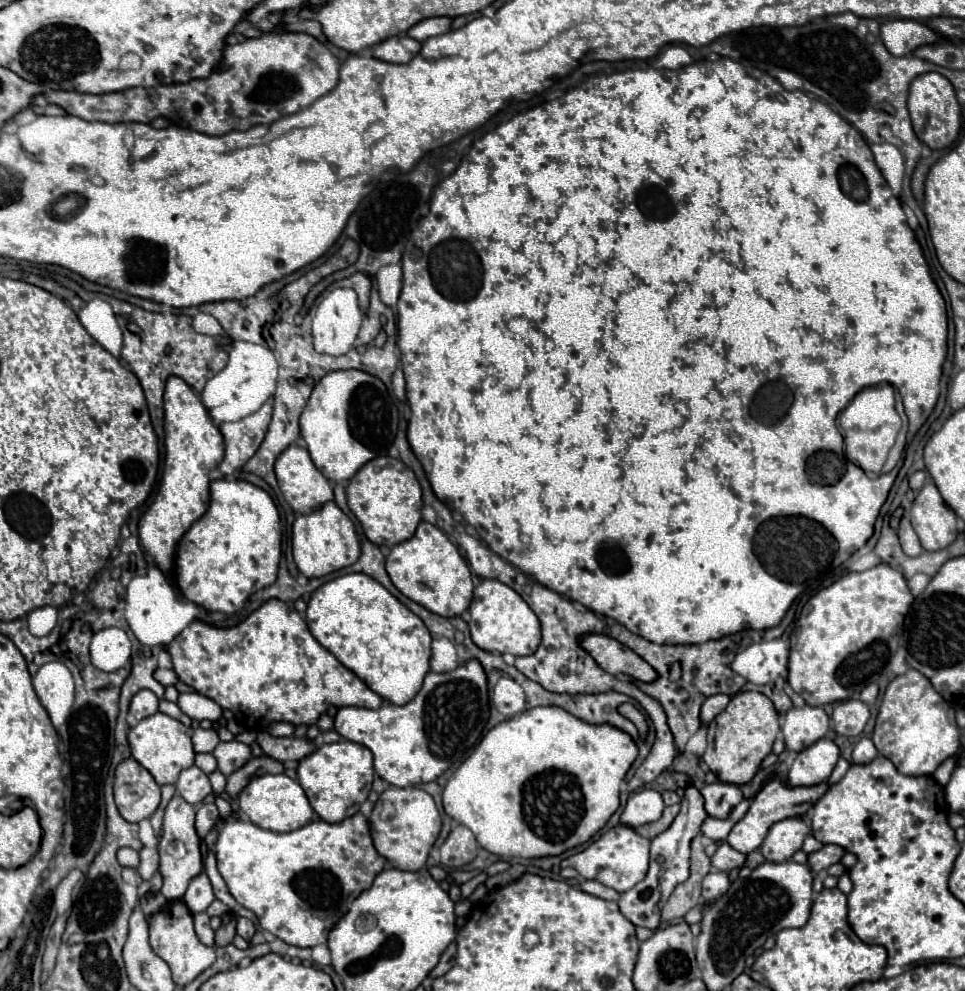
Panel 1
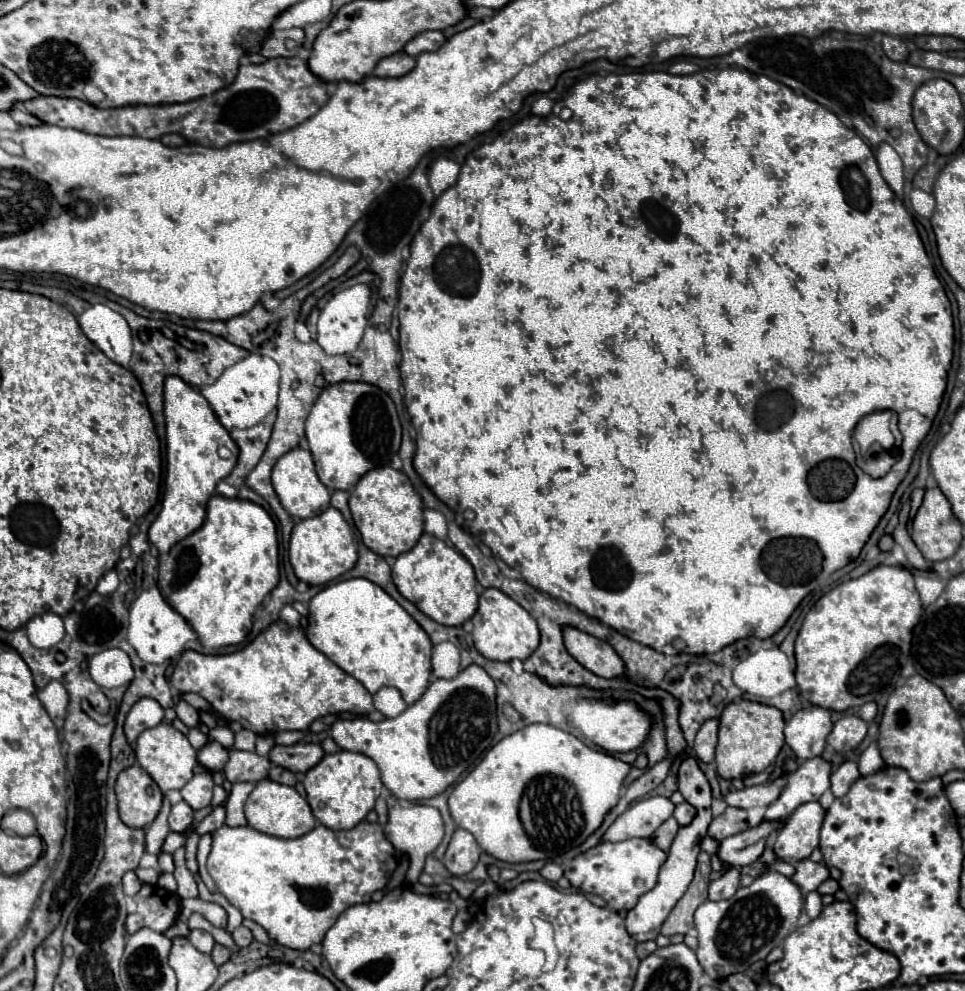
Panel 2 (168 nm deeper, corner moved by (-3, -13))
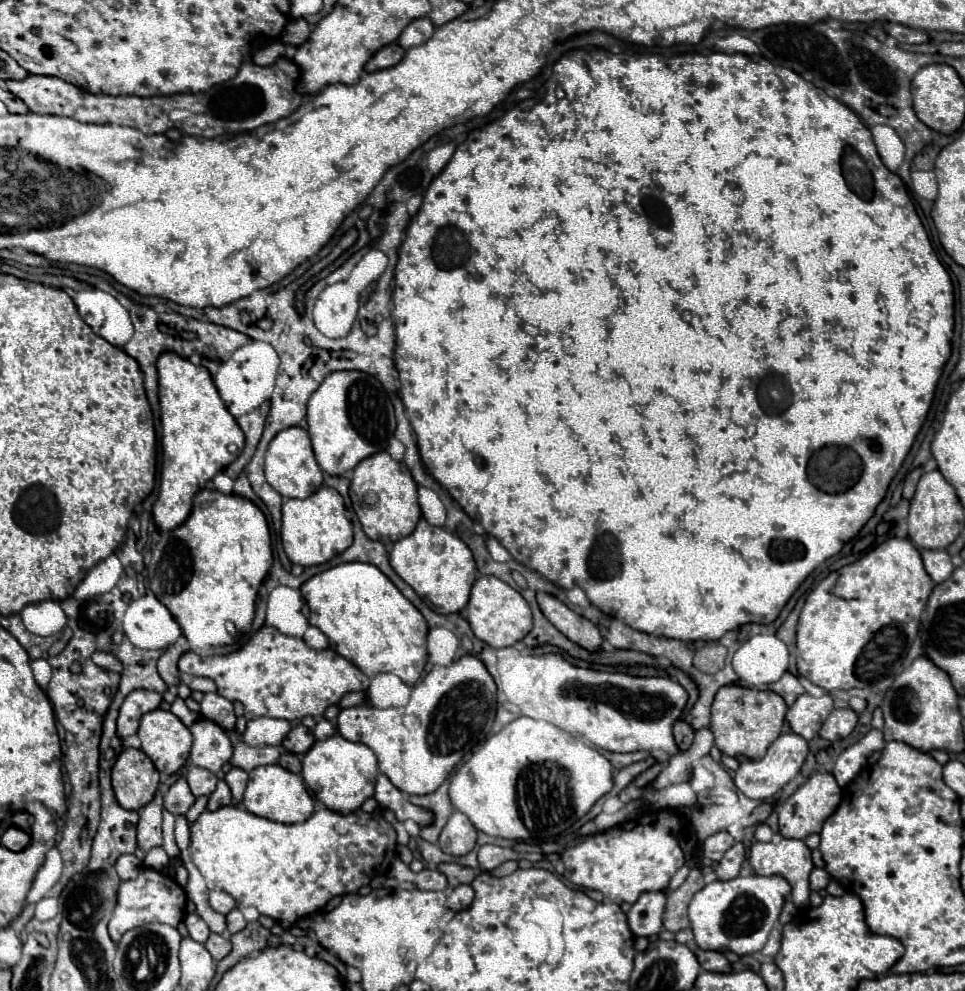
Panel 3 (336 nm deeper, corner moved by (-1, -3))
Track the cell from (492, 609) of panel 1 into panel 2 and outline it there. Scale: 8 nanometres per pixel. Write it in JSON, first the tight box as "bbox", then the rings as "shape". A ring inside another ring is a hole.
{"bbox":[472,588,540,662],"shape":[[[486,588],[480,594],[480,606],[472,616],[472,624],[474,624],[472,630],[474,646],[488,660],[500,660],[500,662],[510,662],[514,658],[526,660],[540,642],[536,620],[518,602],[514,602],[498,588]]]}

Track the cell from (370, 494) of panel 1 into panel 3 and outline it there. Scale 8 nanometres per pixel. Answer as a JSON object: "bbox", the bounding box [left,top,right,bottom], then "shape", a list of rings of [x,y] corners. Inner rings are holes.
{"bbox":[350,452,422,542],"shape":[[[388,452],[368,456],[354,468],[350,480],[350,498],[362,524],[362,530],[370,540],[386,538],[396,542],[408,536],[422,516],[418,506],[418,486],[410,470],[406,468],[406,464],[396,462]]]}

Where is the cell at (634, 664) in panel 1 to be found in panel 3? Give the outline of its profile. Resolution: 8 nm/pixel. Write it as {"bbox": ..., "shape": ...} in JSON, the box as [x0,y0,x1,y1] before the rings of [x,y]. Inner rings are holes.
{"bbox":[538,592,602,652],"shape":[[[540,592],[538,594],[538,602],[540,608],[544,612],[544,616],[564,634],[568,636],[568,640],[572,640],[574,644],[580,644],[582,648],[586,648],[588,652],[596,652],[602,648],[602,634],[600,630],[586,618],[578,616],[576,612],[572,612],[566,604],[562,604],[558,598]]]}

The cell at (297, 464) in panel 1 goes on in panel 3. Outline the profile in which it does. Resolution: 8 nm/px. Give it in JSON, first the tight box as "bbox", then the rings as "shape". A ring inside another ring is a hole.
{"bbox":[264,426,324,498],"shape":[[[298,426],[286,428],[274,436],[274,440],[270,442],[270,446],[266,450],[264,474],[266,474],[268,484],[276,492],[280,492],[284,498],[312,496],[312,492],[316,492],[316,488],[320,488],[320,484],[324,484],[324,478],[322,478],[324,474],[322,474],[320,466],[316,464],[308,432]]]}

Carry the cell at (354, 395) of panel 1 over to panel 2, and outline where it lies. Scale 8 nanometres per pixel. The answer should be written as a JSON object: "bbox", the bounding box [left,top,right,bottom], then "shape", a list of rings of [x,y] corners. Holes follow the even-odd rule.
{"bbox":[306,382,400,490],"shape":[[[338,382],[326,386],[314,402],[310,416],[306,420],[306,438],[322,484],[328,490],[350,490],[358,482],[358,478],[366,474],[366,470],[390,464],[390,458],[400,448],[400,420],[392,398],[378,386],[366,382]]]}

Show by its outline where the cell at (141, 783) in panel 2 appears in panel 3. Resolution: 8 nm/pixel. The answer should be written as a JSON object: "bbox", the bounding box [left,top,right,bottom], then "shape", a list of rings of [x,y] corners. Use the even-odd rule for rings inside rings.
{"bbox":[112,748,160,810],"shape":[[[126,748],[112,768],[112,788],[122,808],[140,810],[152,802],[160,774],[152,760],[134,748]]]}

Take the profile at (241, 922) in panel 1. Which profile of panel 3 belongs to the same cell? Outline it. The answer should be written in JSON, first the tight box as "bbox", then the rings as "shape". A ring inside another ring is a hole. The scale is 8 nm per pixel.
{"bbox":[228,908,246,934],"shape":[[[234,908],[228,916],[228,930],[232,932],[232,934],[236,934],[236,932],[240,932],[240,930],[244,930],[246,928],[246,918],[244,918],[244,914],[238,910],[238,908]]]}

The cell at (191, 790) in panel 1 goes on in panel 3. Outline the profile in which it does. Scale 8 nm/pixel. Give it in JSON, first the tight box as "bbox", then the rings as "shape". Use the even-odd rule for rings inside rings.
{"bbox":[186,766,216,798],"shape":[[[192,766],[186,774],[186,782],[192,790],[192,794],[198,798],[198,796],[208,796],[214,792],[216,788],[216,776],[212,772],[208,772],[206,768],[200,768],[200,766]]]}

